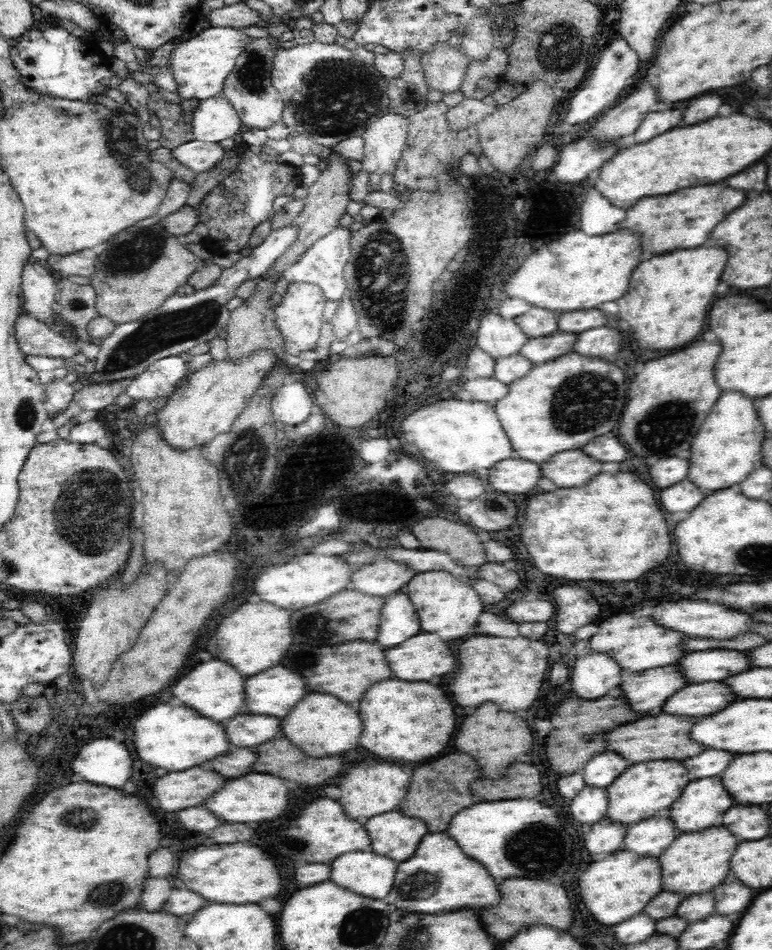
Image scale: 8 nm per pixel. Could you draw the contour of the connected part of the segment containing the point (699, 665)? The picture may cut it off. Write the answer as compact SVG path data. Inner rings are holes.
M738 650L691 652L674 662L674 665L678 665L678 669L682 669L682 673L688 677L688 684L724 680L732 674L754 668L748 654Z

